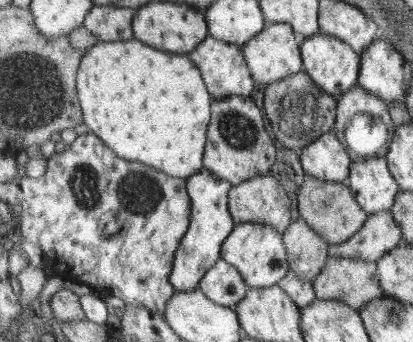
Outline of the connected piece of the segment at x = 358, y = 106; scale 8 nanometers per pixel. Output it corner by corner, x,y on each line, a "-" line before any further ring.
355,86
352,91
348,91
338,97
337,106
337,118
336,127
334,128
339,142
345,146
349,158
352,162
358,161
361,158
360,155
356,154
351,150
345,143
345,128
348,125
349,120
355,116
355,114
365,113
373,116
376,120
385,122
389,126
389,132
391,132
391,139
395,135
396,124
390,114
389,107
385,101
380,97
373,95
372,93
366,92
363,87

